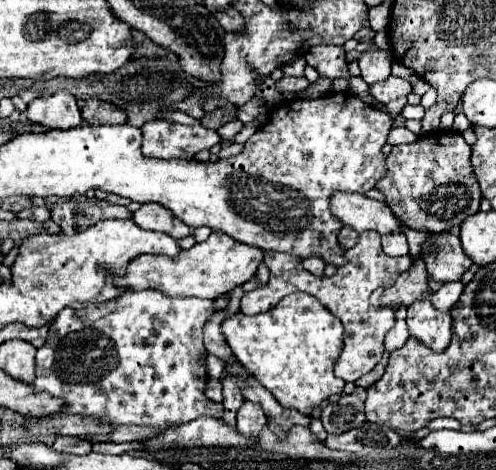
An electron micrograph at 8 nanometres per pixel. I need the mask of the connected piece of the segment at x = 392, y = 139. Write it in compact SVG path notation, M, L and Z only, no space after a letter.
M392 127L390 135L388 135L388 143L392 143L392 145L414 143L414 141L418 141L418 139L420 139L420 135L412 133L412 131L410 131L410 129L406 129L406 127Z

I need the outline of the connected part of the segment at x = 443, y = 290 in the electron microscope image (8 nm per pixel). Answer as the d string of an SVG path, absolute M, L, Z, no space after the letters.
M462 281L444 283L436 293L432 293L430 301L432 301L432 305L434 305L436 309L440 309L440 311L446 313L446 311L450 311L452 305L460 299L462 291L464 291L464 283L462 283Z

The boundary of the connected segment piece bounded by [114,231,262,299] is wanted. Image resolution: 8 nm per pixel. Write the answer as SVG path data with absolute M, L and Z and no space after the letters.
M214 231L204 243L182 251L176 259L162 255L138 255L132 259L122 275L114 275L114 285L120 289L158 289L170 297L206 297L216 299L236 285L250 281L256 275L256 267L262 261L262 249L234 241L222 231Z

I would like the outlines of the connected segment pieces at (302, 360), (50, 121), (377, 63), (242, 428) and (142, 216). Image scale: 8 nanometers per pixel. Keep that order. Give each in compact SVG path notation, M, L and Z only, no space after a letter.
M310 293L286 295L266 313L238 313L222 323L222 333L240 365L266 385L282 407L310 415L330 395L344 391L344 381L334 375L334 365L342 353L344 327Z
M56 91L34 99L28 105L26 115L28 121L38 121L40 125L50 125L52 129L72 129L82 123L76 97L68 91Z
M368 51L362 53L360 59L360 75L368 85L374 85L378 81L384 81L390 77L390 57L386 51Z
M244 401L236 413L236 423L238 423L238 431L245 437L256 437L260 433L260 429L268 423L262 407L258 403L252 401Z
M142 203L140 209L132 213L132 221L142 229L162 231L176 239L182 239L190 233L188 225L182 225L182 221L178 221L174 217L174 213L170 213L170 209L158 205L158 203Z

